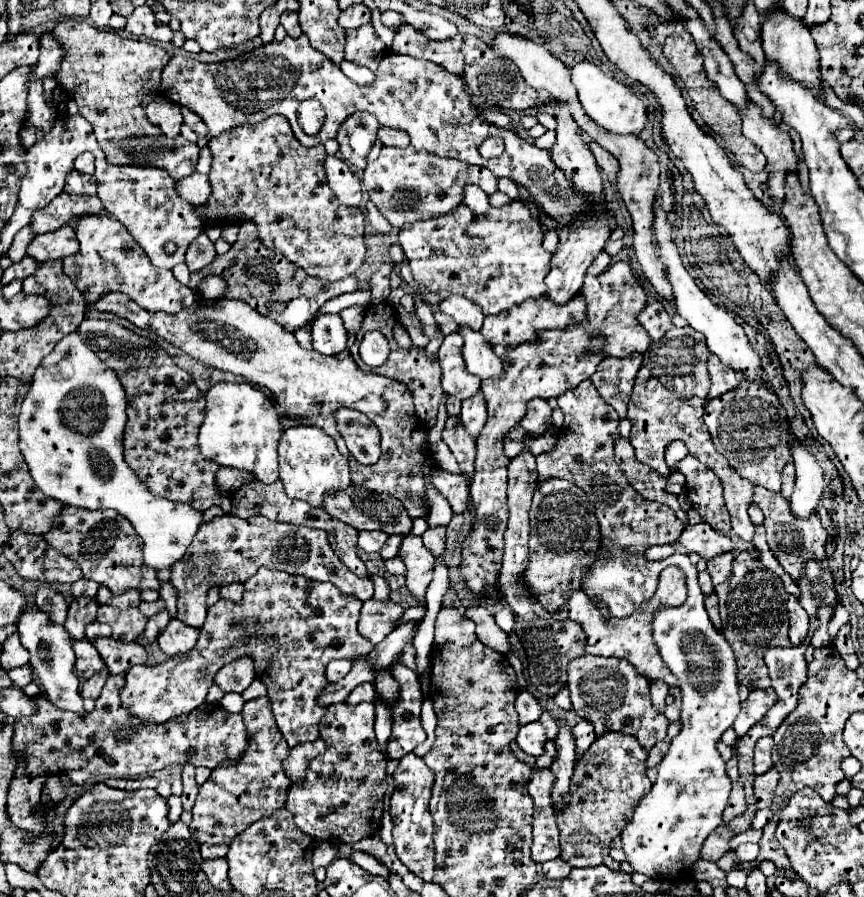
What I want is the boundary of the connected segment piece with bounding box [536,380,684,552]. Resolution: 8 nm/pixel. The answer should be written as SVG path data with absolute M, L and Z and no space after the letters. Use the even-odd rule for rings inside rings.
M584 380L578 388L564 392L558 396L558 406L564 412L564 426L554 452L536 458L538 480L564 478L588 494L600 524L604 550L618 544L624 552L646 552L654 544L676 544L684 524L668 506L642 498L614 462L614 436L620 418L614 408L600 398L594 384Z

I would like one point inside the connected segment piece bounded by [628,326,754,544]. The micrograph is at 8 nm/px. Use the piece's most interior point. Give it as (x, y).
(667, 404)

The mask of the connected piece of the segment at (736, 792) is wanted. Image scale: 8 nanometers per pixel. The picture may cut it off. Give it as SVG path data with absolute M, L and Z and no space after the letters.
M732 756L728 762L728 776L732 778L732 790L730 793L728 804L723 812L723 821L728 823L738 814L746 810L745 794L740 783L740 774L738 774L738 766L736 766L736 756Z

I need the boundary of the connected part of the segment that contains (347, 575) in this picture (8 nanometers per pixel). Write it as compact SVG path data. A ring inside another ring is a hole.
M220 516L200 526L200 530L194 536L194 542L186 550L186 556L172 566L170 582L178 590L176 618L186 626L201 628L207 615L208 590L212 586L244 582L250 576L254 576L262 566L284 570L288 574L300 574L308 580L332 582L334 586L338 586L342 594L356 596L362 602L370 600L374 594L374 584L370 578L356 576L340 562L340 558L330 548L324 530L270 522L260 516L250 516L248 520L234 516Z

